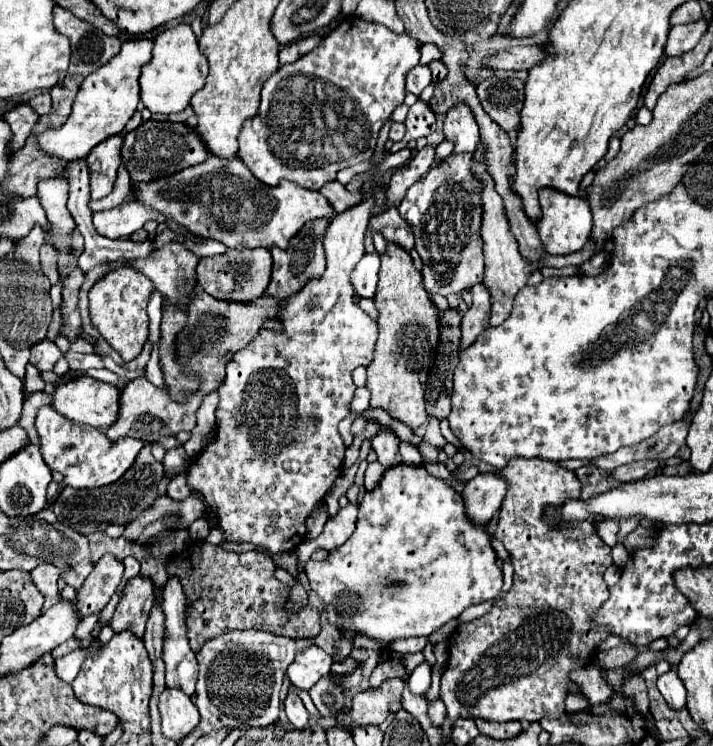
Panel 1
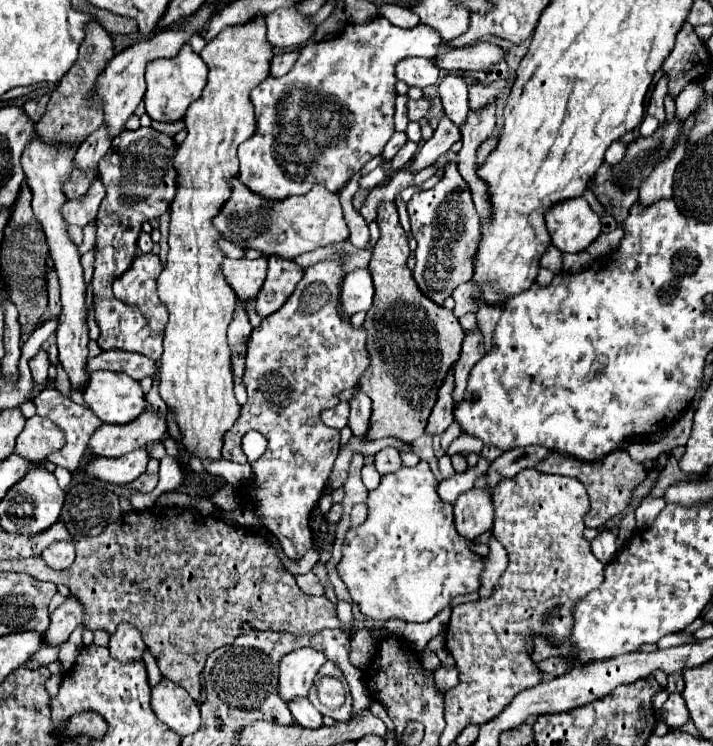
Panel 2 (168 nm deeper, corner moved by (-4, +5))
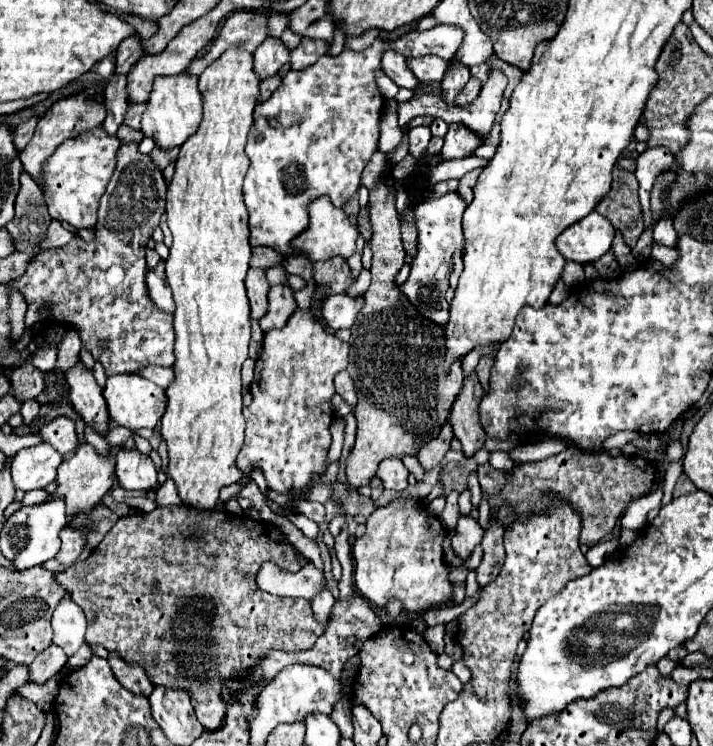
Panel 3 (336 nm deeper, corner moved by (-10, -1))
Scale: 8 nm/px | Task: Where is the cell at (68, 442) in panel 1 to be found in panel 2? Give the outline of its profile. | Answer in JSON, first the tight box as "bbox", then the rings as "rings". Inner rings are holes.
{"bbox":[84,448,148,484],"rings":[[[144,448],[132,450],[120,458],[92,458],[84,468],[88,476],[110,484],[130,484],[134,482],[148,464],[148,452]]]}

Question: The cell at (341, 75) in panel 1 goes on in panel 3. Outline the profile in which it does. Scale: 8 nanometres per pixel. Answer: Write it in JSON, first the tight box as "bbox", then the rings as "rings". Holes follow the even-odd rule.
{"bbox":[244,24,462,256],"rings":[[[440,24],[430,30],[414,30],[396,42],[384,42],[380,38],[362,52],[344,48],[336,58],[324,54],[314,66],[294,72],[290,70],[278,90],[266,100],[256,104],[254,124],[248,132],[246,156],[250,158],[250,168],[244,178],[244,202],[250,216],[250,246],[266,246],[282,256],[304,254],[304,250],[294,248],[294,238],[308,228],[308,204],[320,196],[328,196],[338,208],[358,190],[360,174],[376,152],[376,142],[380,136],[380,114],[382,114],[382,94],[376,86],[374,72],[380,70],[380,56],[386,50],[402,52],[404,56],[440,56],[452,60],[458,44],[462,44],[462,28]]]}

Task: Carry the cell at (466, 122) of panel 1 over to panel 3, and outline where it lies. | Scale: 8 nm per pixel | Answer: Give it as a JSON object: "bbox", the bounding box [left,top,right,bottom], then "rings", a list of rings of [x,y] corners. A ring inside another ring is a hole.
{"bbox":[442,60,470,104],"rings":[[[450,60],[450,72],[446,72],[446,78],[442,78],[442,96],[444,102],[454,104],[454,98],[464,88],[464,84],[470,80],[470,68],[466,68],[462,62]]]}

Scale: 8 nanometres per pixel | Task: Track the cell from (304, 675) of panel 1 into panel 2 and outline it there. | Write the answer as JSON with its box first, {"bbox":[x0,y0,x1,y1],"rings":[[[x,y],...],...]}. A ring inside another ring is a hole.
{"bbox":[278,648,328,702],"rings":[[[300,648],[286,654],[280,660],[280,674],[278,674],[280,696],[286,702],[298,696],[308,696],[308,690],[322,664],[326,664],[326,660],[328,658],[324,658],[324,654],[312,648]]]}

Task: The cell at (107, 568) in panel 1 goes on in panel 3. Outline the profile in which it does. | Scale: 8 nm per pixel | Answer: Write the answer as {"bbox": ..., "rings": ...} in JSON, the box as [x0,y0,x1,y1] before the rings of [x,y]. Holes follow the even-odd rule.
{"bbox":[28,644,68,684],"rings":[[[52,644],[42,654],[38,654],[36,660],[28,666],[28,670],[30,670],[28,682],[34,682],[34,684],[48,682],[52,676],[56,676],[58,672],[62,672],[66,660],[68,660],[68,656],[64,654],[64,650]]]}

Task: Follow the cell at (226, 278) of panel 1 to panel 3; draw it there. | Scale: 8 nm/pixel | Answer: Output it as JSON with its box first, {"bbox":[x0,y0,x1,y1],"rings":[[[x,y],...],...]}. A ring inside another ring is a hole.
{"bbox":[246,268,270,320],"rings":[[[262,268],[248,270],[246,290],[248,290],[248,298],[250,298],[250,308],[252,308],[250,316],[254,320],[260,320],[268,312],[268,290],[270,290],[266,272]]]}

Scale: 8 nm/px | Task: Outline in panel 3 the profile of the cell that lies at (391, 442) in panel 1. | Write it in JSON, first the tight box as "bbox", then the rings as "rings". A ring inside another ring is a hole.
{"bbox":[378,458,408,492],"rings":[[[388,458],[388,460],[380,462],[378,478],[382,480],[384,488],[390,488],[390,490],[402,492],[408,486],[408,470],[402,464],[402,460],[398,460],[398,458]]]}

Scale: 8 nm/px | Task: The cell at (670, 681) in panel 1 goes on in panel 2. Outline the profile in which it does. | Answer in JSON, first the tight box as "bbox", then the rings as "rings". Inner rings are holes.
{"bbox":[658,692,690,728],"rings":[[[680,692],[670,694],[670,698],[664,702],[658,718],[662,718],[670,728],[678,728],[678,726],[682,726],[684,722],[690,720],[690,714],[684,706],[684,698],[682,698]]]}

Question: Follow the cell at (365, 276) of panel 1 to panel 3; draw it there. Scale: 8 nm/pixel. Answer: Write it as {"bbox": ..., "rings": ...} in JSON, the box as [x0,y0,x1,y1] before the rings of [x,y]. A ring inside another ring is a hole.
{"bbox":[320,294,364,330],"rings":[[[332,294],[320,304],[322,322],[334,330],[350,328],[356,320],[356,314],[362,308],[364,298],[352,298],[348,294]]]}

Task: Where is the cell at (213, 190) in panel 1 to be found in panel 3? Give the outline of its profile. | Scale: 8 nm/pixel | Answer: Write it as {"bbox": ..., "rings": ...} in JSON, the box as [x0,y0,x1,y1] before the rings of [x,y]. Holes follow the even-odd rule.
{"bbox":[294,196,358,262],"rings":[[[322,196],[310,204],[310,226],[306,232],[302,232],[294,240],[294,246],[306,250],[308,260],[322,262],[322,260],[330,260],[336,256],[342,256],[342,258],[352,256],[356,252],[356,238],[358,238],[358,230],[356,226],[352,226],[350,218],[340,208],[336,208],[328,196]]]}

